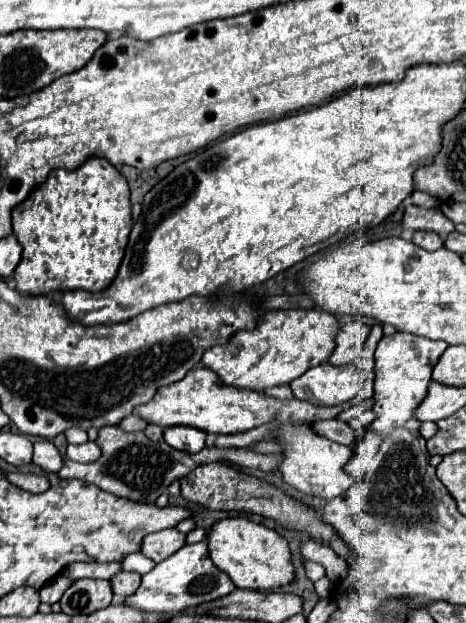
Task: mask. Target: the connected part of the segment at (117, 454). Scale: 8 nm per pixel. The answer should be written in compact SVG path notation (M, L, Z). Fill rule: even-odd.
M104 425L98 431L96 445L102 449L102 455L92 463L76 463L64 459L62 469L58 471L60 479L80 479L84 483L92 483L102 491L108 491L116 497L124 497L136 503L154 503L172 481L188 475L198 465L212 461L232 461L242 467L256 467L260 471L276 471L282 457L278 455L260 455L250 449L228 449L228 447L204 447L198 453L178 451L164 441L150 441L142 431L126 433L116 425Z

